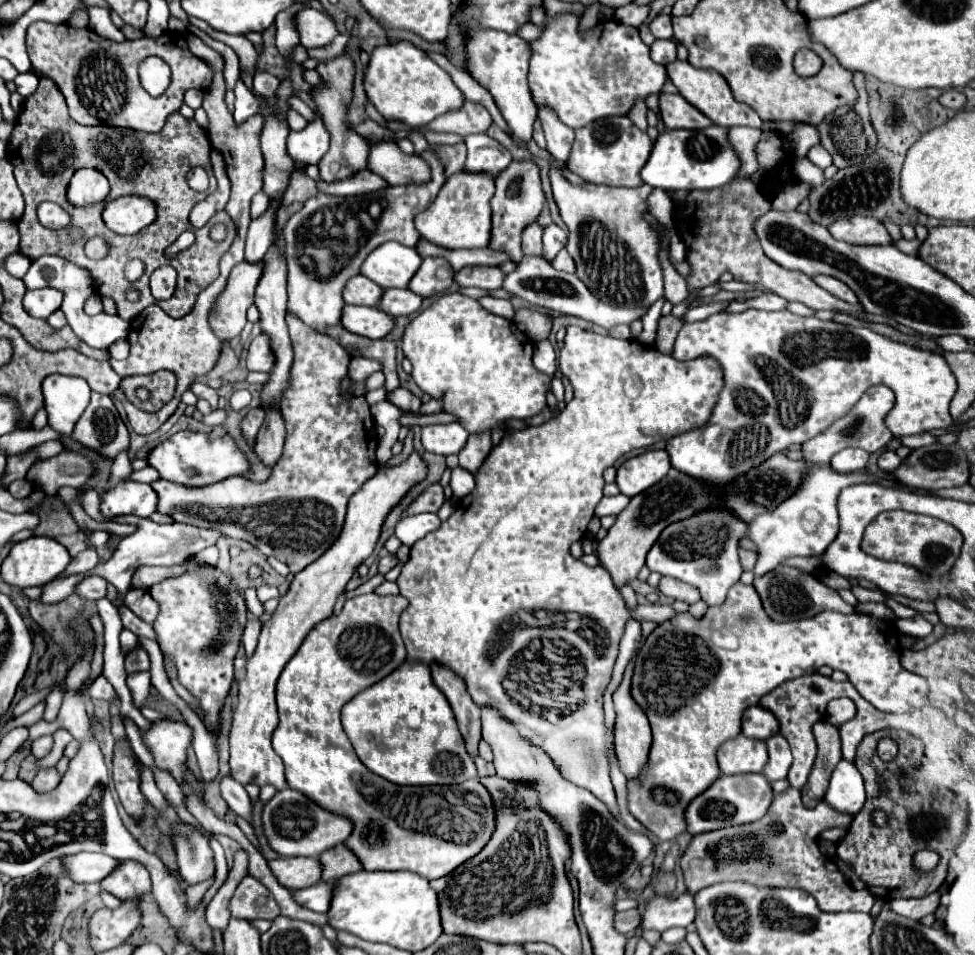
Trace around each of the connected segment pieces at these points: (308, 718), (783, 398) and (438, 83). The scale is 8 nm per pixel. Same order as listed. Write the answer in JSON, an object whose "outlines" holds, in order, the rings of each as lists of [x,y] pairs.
{"outlines":[[[[357,595],[345,601],[343,611],[339,615],[331,615],[309,631],[299,651],[285,665],[277,681],[279,727],[273,733],[273,749],[285,763],[285,777],[291,789],[301,791],[325,811],[341,815],[353,823],[353,831],[343,841],[343,845],[353,851],[363,869],[413,871],[425,879],[439,879],[451,873],[463,861],[471,859],[471,855],[481,851],[483,843],[487,843],[487,839],[491,837],[491,831],[495,829],[491,797],[479,781],[425,787],[403,787],[389,783],[387,779],[371,773],[359,761],[339,721],[339,713],[345,703],[349,703],[363,689],[387,677],[407,657],[403,639],[399,635],[399,615],[405,607],[407,599],[401,595]]],[[[747,309],[735,315],[715,313],[701,323],[683,325],[675,339],[671,357],[677,359],[699,355],[713,355],[721,363],[725,387],[703,431],[699,427],[669,439],[667,453],[677,471],[699,479],[709,489],[723,489],[771,455],[785,451],[793,443],[805,443],[819,435],[831,427],[831,423],[847,415],[857,405],[863,391],[873,383],[885,383],[897,395],[895,407],[885,415],[885,425],[895,437],[951,425],[949,403],[957,391],[957,379],[949,363],[933,351],[897,343],[865,325],[853,327],[835,321],[821,321],[817,317],[799,317],[791,311],[769,313],[761,309]]],[[[409,41],[375,47],[363,73],[363,87],[367,101],[387,121],[401,121],[413,129],[425,127],[435,117],[457,109],[463,103],[463,93],[455,87],[449,73]]]]}

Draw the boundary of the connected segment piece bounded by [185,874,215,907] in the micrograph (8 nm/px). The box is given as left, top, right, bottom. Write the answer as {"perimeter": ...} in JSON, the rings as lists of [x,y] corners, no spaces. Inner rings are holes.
{"perimeter":[[[215,874],[204,882],[195,883],[195,885],[191,885],[191,887],[185,887],[185,891],[187,891],[187,899],[191,899],[191,907],[195,907],[195,903],[199,903],[199,901],[203,899],[205,891],[213,885],[214,880]]]}

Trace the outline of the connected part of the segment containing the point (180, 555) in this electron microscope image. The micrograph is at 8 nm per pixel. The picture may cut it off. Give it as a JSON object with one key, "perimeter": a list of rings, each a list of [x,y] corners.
{"perimeter":[[[135,515],[118,516],[111,519],[117,523],[135,524],[137,531],[133,535],[127,535],[121,539],[121,543],[117,545],[115,553],[111,555],[111,559],[105,565],[97,565],[93,571],[89,571],[87,575],[95,573],[101,575],[103,579],[107,579],[109,583],[115,585],[117,589],[117,599],[113,601],[113,605],[119,609],[125,603],[125,593],[129,591],[129,581],[133,571],[139,565],[175,565],[187,557],[197,555],[201,549],[215,545],[219,539],[227,539],[227,535],[223,535],[217,529],[203,529],[203,527],[195,527],[195,525],[187,525],[187,523],[169,523],[169,525],[159,525],[153,523],[151,519],[139,519]]]}

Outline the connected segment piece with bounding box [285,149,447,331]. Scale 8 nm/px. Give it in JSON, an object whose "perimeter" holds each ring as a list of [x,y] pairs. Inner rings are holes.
{"perimeter":[[[427,149],[421,153],[421,157],[429,163],[431,167],[431,179],[427,183],[411,183],[405,187],[385,187],[381,191],[361,195],[361,197],[331,197],[317,193],[313,199],[305,203],[301,211],[297,211],[285,225],[285,239],[287,239],[287,267],[289,267],[289,277],[287,277],[287,293],[289,293],[289,303],[287,311],[299,315],[309,327],[315,327],[323,331],[325,325],[329,323],[339,323],[339,311],[343,309],[343,299],[341,299],[341,289],[347,283],[349,277],[359,273],[359,267],[363,259],[381,243],[385,241],[399,241],[405,247],[415,247],[415,243],[421,239],[419,231],[413,225],[415,215],[419,215],[427,205],[435,201],[439,195],[443,183],[445,183],[445,165],[439,161],[435,149]],[[377,205],[379,215],[373,217],[369,207]]]}

